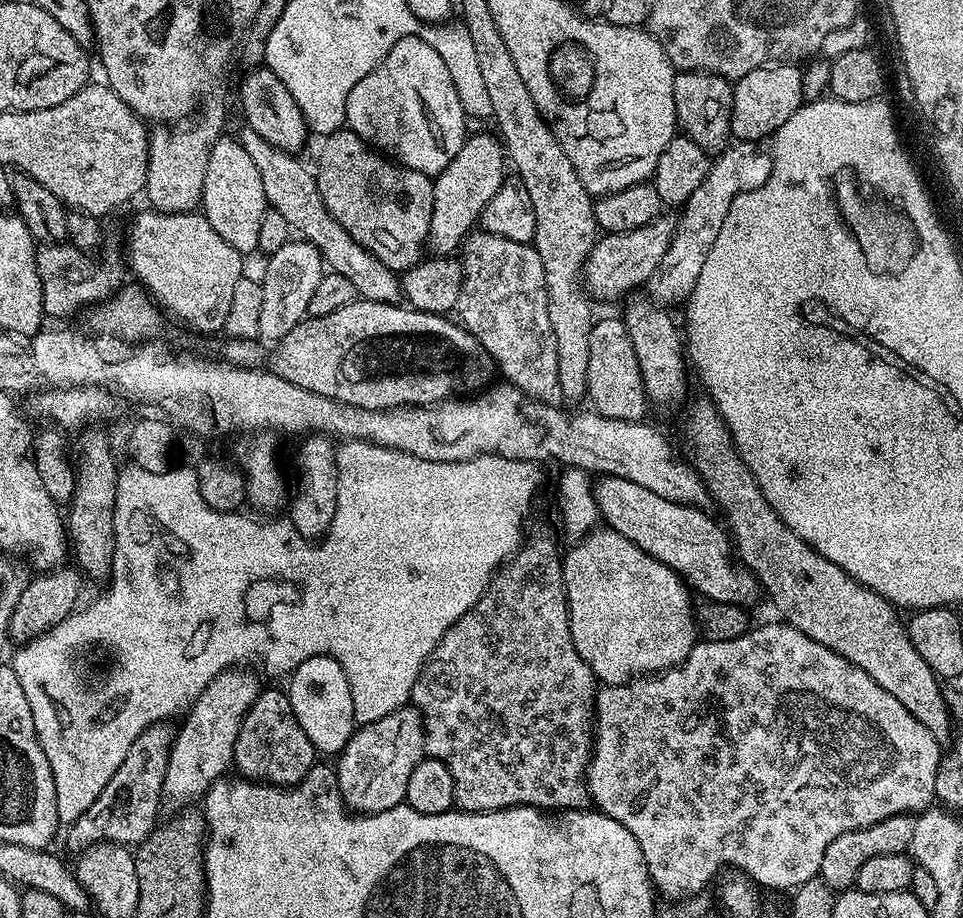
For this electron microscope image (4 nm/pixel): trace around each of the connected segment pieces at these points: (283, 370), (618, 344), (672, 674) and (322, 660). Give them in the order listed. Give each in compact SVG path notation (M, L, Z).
M357 298L350 306L342 306L342 310L334 310L334 314L322 314L321 316L308 316L286 338L275 341L272 357L269 358L267 367L278 378L286 378L286 382L294 382L294 386L302 386L302 390L310 390L314 394L322 394L331 400L337 400L343 404L349 404L355 408L366 410L382 410L387 408L423 408L429 404L441 404L444 400L463 397L465 394L475 394L491 385L494 377L494 363L487 350L477 342L455 319L444 314L434 312L419 312L417 308L401 306L400 304L383 304Z
M597 319L590 330L590 362L588 363L587 399L592 399L591 407L611 420L645 419L644 411L650 408L648 395L642 382L642 370L638 368L638 357L634 354L634 346L630 343L630 334L626 330L623 319Z
M779 623L753 627L738 638L729 640L701 639L678 667L633 678L626 684L609 684L596 693L594 743L586 773L591 803L614 818L614 822L622 822L622 826L634 834L642 849L642 858L646 858L648 877L652 879L655 891L661 897L668 896L664 898L669 901L679 902L703 893L712 875L723 864L729 864L729 869L739 870L761 889L795 890L799 884L819 877L822 854L826 854L826 846L830 846L834 838L850 830L874 826L874 822L882 822L891 816L919 814L933 807L936 800L934 778L940 765L942 748L934 734L930 734L930 730L926 730L926 726L922 726L922 722L918 722L918 718L914 718L914 714L910 714L910 710L906 710L898 698L886 694L886 690L882 690L882 686L878 686L878 682L874 682L866 670L846 662L846 658L834 654L834 650L814 642L793 624Z
M311 656L298 665L287 680L286 691L290 706L294 706L294 718L298 718L298 726L306 730L306 738L310 738L317 753L343 752L346 742L358 725L354 718L354 698L350 682L342 666L333 656Z

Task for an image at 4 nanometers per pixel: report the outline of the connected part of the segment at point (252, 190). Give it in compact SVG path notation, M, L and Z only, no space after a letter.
M225 134L218 142L214 142L214 150L210 150L210 162L206 162L206 182L202 197L202 215L218 230L219 236L226 238L234 250L242 254L255 253L258 249L258 229L262 227L264 213L269 211L266 194L263 193L261 175L254 166L253 159L244 151L239 141Z

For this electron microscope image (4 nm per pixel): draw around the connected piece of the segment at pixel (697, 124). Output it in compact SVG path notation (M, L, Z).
M677 71L674 78L674 110L679 131L688 136L702 150L719 154L728 147L732 135L733 81L709 72Z

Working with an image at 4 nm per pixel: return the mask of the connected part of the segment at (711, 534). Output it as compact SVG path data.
M607 474L595 481L592 493L600 520L607 527L622 534L622 538L630 538L630 542L634 542L638 550L646 550L650 558L670 566L697 597L741 606L755 602L758 593L756 577L747 568L738 566L729 533L719 523L716 525L705 509L670 502L638 486L638 482Z

